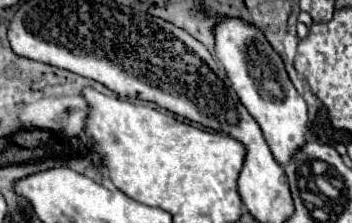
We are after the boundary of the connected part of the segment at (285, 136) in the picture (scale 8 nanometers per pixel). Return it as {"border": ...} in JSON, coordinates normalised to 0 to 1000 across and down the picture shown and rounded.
{"border":[[[651,81],[616,108],[611,188],[616,260],[628,269],[662,404],[741,565],[781,717],[798,744],[821,735],[832,682],[844,682],[855,646],[872,646],[872,466],[827,377],[798,260],[776,233],[753,161],[724,117],[707,117],[673,81]]]}

